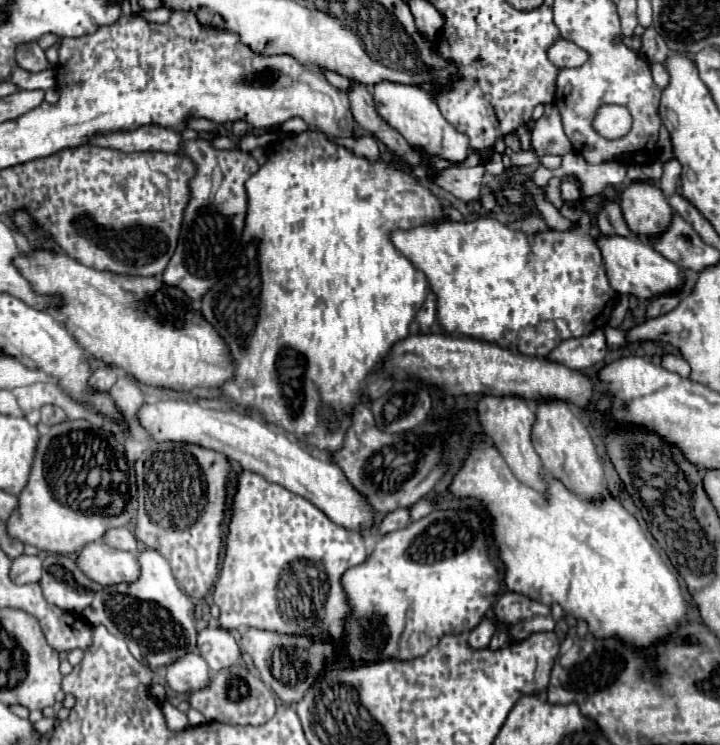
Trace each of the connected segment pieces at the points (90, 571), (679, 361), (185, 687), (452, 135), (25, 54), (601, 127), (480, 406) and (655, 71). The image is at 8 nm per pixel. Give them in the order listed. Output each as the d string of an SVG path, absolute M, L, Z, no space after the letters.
M89 542L77 556L77 566L87 578L101 586L133 582L137 578L137 558L131 552L115 550L105 542Z
M665 354L665 356L663 356L663 368L671 370L671 372L677 372L679 376L689 376L689 374L691 374L689 364L687 364L683 358L673 356L673 354Z
M187 652L165 668L167 684L179 694L205 688L209 678L209 666L197 652Z
M379 82L373 86L373 98L377 102L377 112L395 128L399 134L415 148L423 150L427 156L437 156L453 164L461 164L471 156L473 148L469 144L467 134L457 130L453 124L449 124L443 114L439 112L435 100L431 94L427 94L421 88L415 86L401 86L393 82Z
M37 42L17 48L17 64L27 72L41 72L51 68L51 64L47 62L45 50Z
M601 106L601 110L597 110L593 126L603 138L621 138L631 130L629 110L625 110L623 106Z
M481 396L477 402L477 420L481 422L483 430L493 438L497 450L505 458L505 462L511 468L511 472L515 474L515 478L537 488L537 490L545 490L541 458L537 458L537 452L533 450L533 444L531 444L533 408L527 404L527 400L517 398L517 396L509 396L509 398Z
M662 63L651 64L651 73L654 82L660 87L664 88L669 83L669 74Z

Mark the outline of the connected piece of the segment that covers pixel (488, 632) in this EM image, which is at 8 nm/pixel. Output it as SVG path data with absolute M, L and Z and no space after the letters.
M485 618L479 626L475 626L469 634L469 648L471 650L483 650L489 646L491 636L495 634L495 622Z

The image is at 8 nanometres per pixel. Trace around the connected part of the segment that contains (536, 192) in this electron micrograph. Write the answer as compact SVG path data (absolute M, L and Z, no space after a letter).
M528 179L524 181L522 187L532 197L549 228L563 232L571 230L573 223L561 216L559 210L544 198L542 190L532 180Z

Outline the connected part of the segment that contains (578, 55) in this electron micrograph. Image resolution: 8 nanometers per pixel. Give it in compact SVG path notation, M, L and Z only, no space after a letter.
M559 38L557 42L553 42L547 48L547 56L557 68L573 68L573 66L581 66L585 62L587 52L581 50L577 44L573 44L565 38Z

